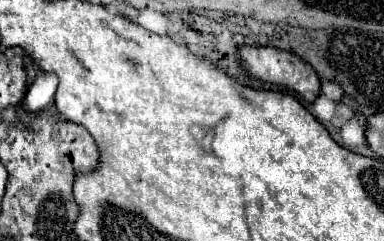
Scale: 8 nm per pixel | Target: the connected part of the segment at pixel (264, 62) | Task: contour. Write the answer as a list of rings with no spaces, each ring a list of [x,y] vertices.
[[[240,46],[240,58],[254,78],[290,88],[306,102],[314,102],[322,92],[320,78],[314,74],[312,66],[292,52],[270,46]]]

